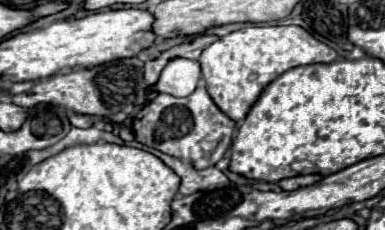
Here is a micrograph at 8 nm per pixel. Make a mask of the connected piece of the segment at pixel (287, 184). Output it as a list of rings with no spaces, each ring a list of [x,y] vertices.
[[[309,174],[309,176],[293,176],[293,178],[285,178],[279,182],[279,186],[283,190],[295,190],[295,188],[301,188],[301,186],[309,186],[309,184],[315,184],[319,182],[321,176],[319,174]]]

